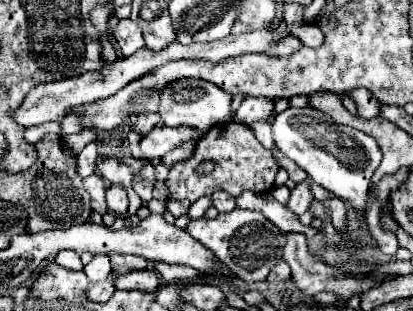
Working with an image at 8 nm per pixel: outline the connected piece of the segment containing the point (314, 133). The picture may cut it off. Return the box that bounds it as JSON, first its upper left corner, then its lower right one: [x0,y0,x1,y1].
[273,107,381,209]

